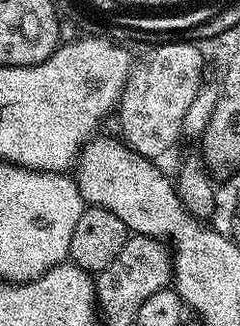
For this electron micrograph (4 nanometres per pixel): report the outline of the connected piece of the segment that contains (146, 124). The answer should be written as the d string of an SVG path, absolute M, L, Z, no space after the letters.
M183 41L184 43L159 42L149 48L150 52L142 60L135 62L130 69L130 75L118 99L116 116L118 123L122 126L121 138L127 147L136 153L147 157L159 157L183 134L182 122L192 99L204 84L202 78L202 51L197 42Z

